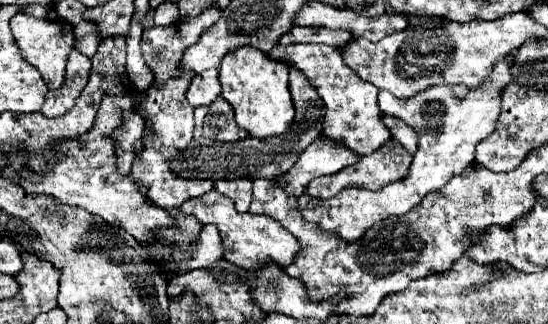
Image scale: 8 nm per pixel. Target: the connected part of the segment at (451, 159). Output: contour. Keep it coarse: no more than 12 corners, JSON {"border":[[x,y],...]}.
{"border":[[513,57],[475,89],[435,85],[379,109],[421,135],[407,177],[379,191],[297,199],[303,219],[355,241],[405,215],[475,159]]}

